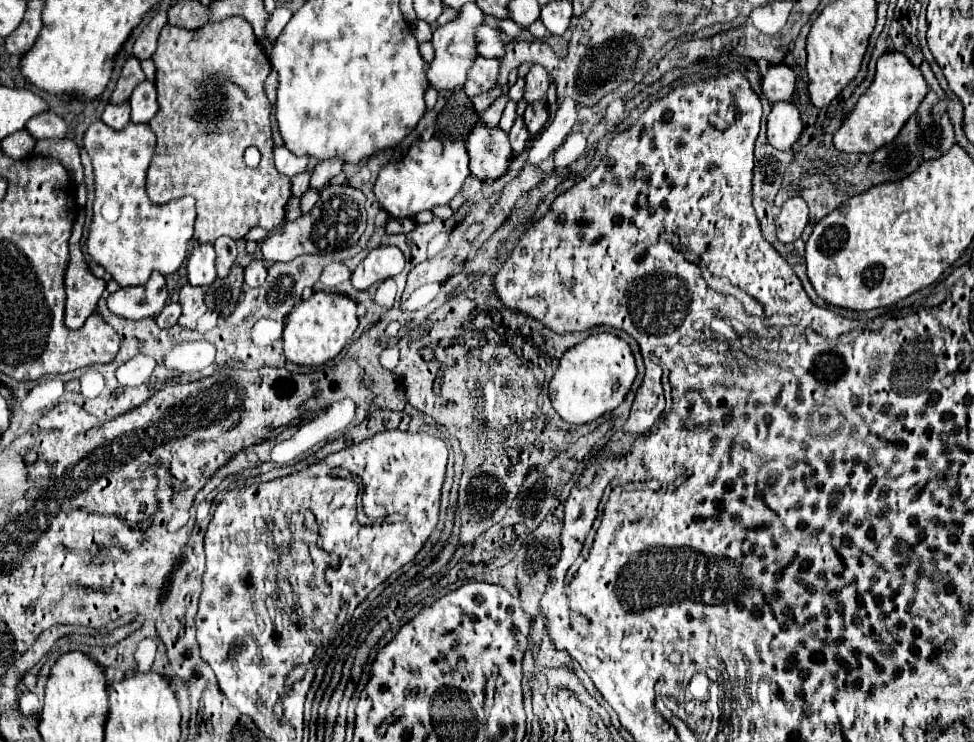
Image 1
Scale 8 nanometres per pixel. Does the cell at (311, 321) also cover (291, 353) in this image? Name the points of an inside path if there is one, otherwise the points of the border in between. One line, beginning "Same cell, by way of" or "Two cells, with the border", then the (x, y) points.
Same cell, by way of (292, 339)

